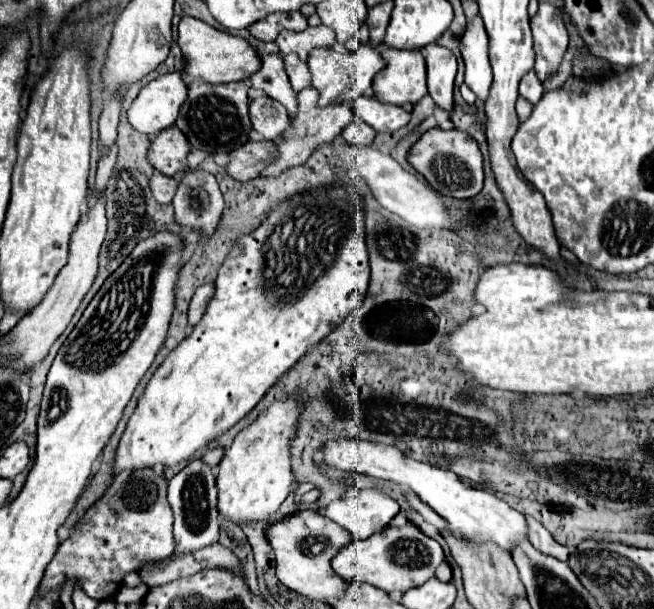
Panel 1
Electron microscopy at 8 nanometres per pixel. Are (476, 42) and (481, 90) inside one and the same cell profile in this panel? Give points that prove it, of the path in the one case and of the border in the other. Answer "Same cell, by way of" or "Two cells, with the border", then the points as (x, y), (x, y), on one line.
Same cell, by way of (479, 66)

